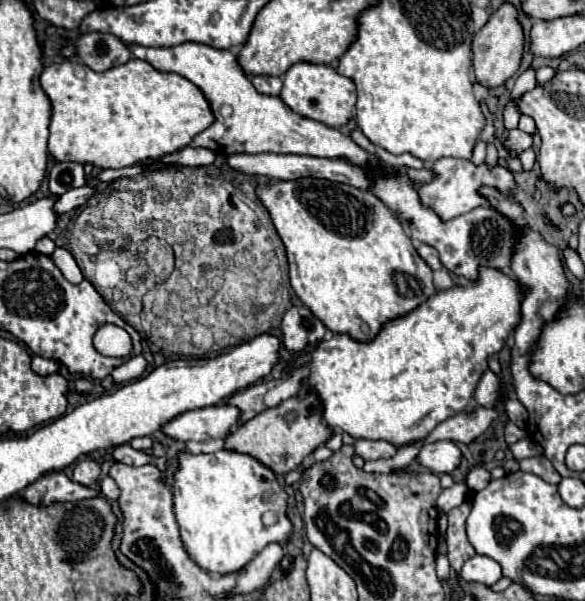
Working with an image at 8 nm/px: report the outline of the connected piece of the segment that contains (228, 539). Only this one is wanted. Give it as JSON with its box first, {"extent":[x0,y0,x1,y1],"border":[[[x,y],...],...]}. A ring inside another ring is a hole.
{"extent":[172,448,292,572],"border":[[[228,448],[212,454],[180,452],[172,494],[182,542],[208,572],[236,572],[270,542],[286,544],[292,532],[286,516],[288,494],[278,482],[276,472],[250,454]]]}

